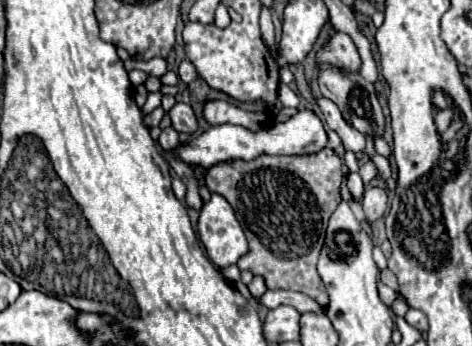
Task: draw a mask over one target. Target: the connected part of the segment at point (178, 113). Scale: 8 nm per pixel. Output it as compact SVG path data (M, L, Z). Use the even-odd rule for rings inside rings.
M178 102L168 114L172 118L172 126L174 126L176 132L192 134L192 132L198 130L198 120L196 120L196 114L194 114L194 110L192 110L190 104Z

